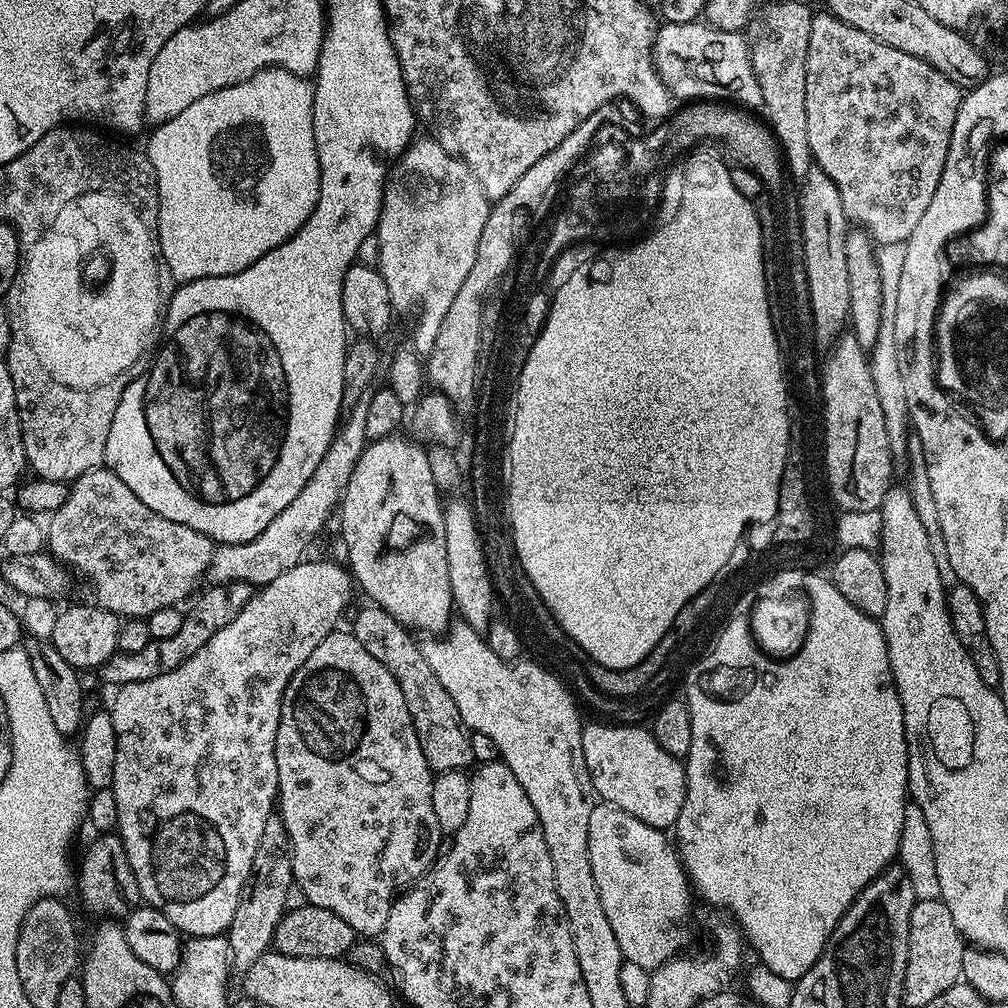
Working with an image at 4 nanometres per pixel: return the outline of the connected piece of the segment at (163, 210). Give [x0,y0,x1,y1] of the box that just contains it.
[146,68,320,282]

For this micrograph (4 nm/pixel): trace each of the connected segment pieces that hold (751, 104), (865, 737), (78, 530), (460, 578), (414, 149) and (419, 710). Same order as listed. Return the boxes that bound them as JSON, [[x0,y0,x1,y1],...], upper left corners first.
[[652,22,764,110],[674,575,910,982],[46,466,214,618],[443,495,494,633],[374,138,490,358],[350,606,473,773]]

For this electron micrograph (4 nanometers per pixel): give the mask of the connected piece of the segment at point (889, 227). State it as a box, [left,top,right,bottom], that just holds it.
[806,10,962,245]

